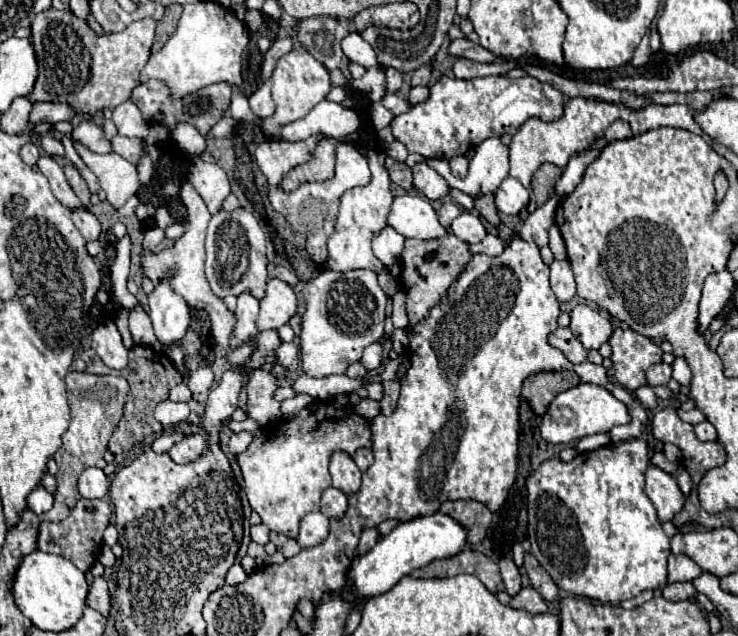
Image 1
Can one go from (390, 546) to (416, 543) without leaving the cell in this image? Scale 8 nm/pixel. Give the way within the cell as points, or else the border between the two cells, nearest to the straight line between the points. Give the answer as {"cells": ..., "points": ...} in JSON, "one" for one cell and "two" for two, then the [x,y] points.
{"cells":"one","points":[[417,545]]}

